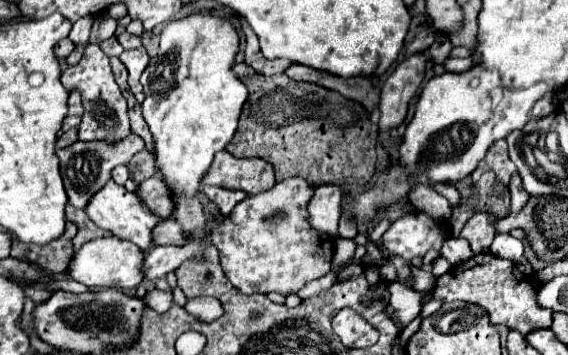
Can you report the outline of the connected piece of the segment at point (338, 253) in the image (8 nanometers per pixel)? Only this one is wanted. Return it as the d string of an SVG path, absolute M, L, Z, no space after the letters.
M337 238L335 241L333 259L331 267L342 267L345 263L349 263L356 250L356 244L352 239Z

